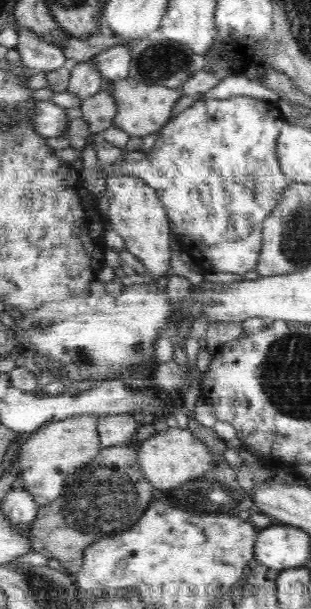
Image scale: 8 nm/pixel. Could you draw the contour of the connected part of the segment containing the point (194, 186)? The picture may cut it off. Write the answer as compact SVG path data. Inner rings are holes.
M235 96L234 98L225 98L224 100L210 99L195 102L191 107L187 108L174 119L170 119L166 125L160 130L160 137L155 145L147 153L147 157L140 161L124 161L119 160L111 164L103 165L103 174L105 179L109 179L114 175L133 176L143 180L151 188L157 191L159 200L164 204L167 211L168 220L175 225L175 232L177 240L180 244L181 250L186 252L192 262L199 266L202 271L210 272L227 272L231 274L245 274L249 271L254 271L257 266L257 261L260 257L260 248L262 247L262 230L265 218L271 214L271 210L275 210L281 194L287 190L287 186L292 184L292 181L281 171L279 157L275 153L275 146L277 146L277 138L281 134L283 125L286 123L283 115L279 111L275 101L258 100L250 98L249 96ZM243 217L249 222L250 232L247 236L235 238L235 232L231 231L231 218Z

